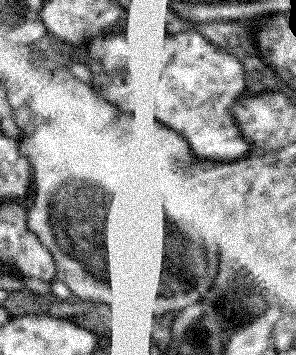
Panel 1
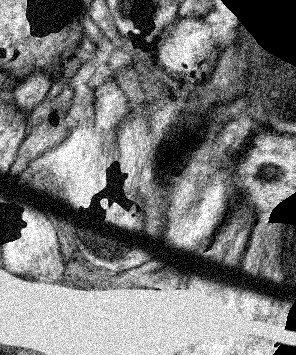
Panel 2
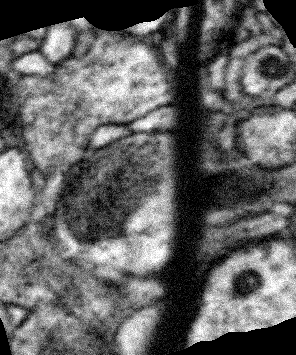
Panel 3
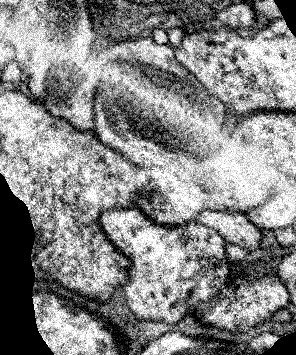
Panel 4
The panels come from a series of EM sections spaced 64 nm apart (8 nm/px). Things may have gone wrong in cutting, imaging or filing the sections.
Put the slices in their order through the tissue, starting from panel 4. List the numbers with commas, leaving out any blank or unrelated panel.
4, 1, 2, 3

